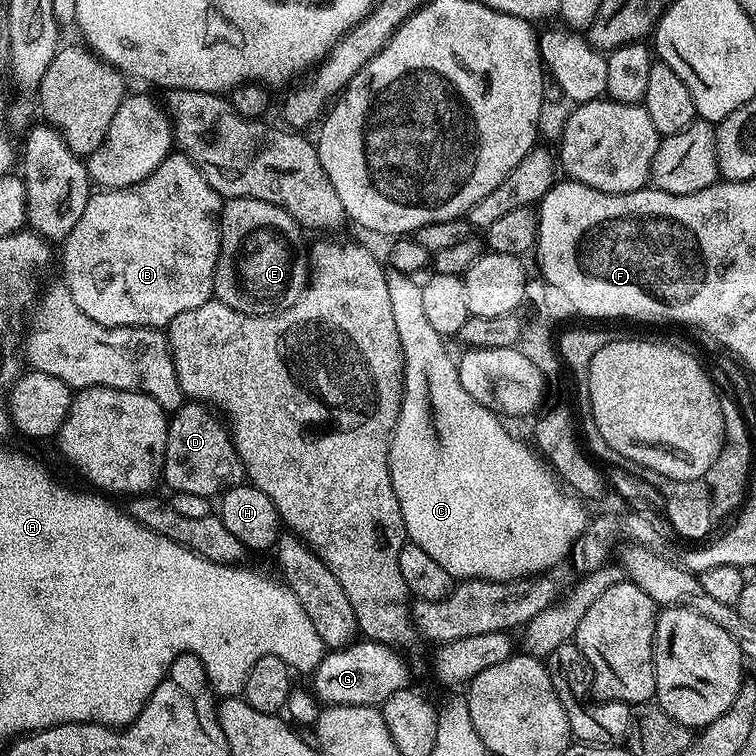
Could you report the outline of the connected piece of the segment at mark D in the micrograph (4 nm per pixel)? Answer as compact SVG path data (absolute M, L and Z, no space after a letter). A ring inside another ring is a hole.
M185 402L177 412L171 413L162 480L163 483L169 484L172 492L202 494L209 498L216 498L245 479L244 464L236 457L236 448L232 445L231 435L220 436L221 421L219 419L216 421L211 414L213 415L205 405L199 402Z

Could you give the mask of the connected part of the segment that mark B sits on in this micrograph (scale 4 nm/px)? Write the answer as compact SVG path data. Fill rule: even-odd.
M173 151L145 180L131 184L125 188L109 188L93 191L86 202L86 210L82 210L82 218L74 225L74 230L62 242L64 248L64 276L62 283L70 290L70 298L74 298L78 310L86 314L86 318L94 318L102 326L111 328L158 328L167 329L168 324L178 318L186 310L194 310L194 306L202 306L207 300L213 299L214 274L216 263L220 257L220 210L222 197L216 193L214 186L206 182L202 170L183 152Z

